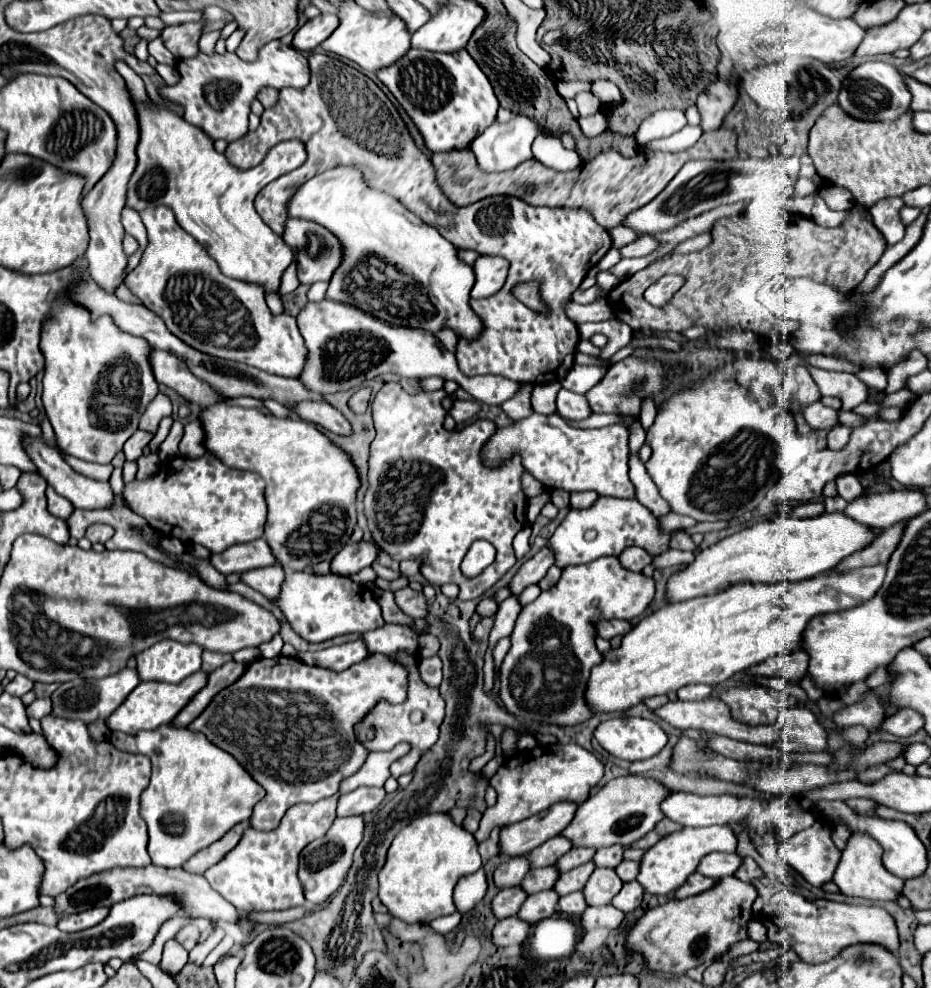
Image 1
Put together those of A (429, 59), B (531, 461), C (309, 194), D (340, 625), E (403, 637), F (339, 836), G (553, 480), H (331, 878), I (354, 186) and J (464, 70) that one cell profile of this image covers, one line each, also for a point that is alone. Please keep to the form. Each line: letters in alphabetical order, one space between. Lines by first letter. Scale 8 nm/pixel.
A J
B G
C I
D
E
F H

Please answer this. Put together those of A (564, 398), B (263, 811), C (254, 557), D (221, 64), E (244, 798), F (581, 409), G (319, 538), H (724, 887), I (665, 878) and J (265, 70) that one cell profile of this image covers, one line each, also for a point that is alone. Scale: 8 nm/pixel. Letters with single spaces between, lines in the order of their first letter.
A F
B
C
D J
E
G
H
I

